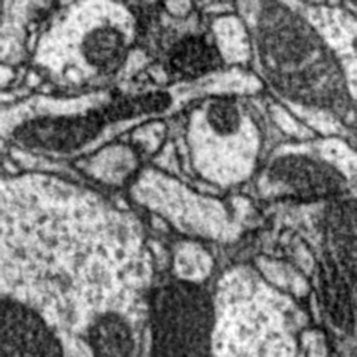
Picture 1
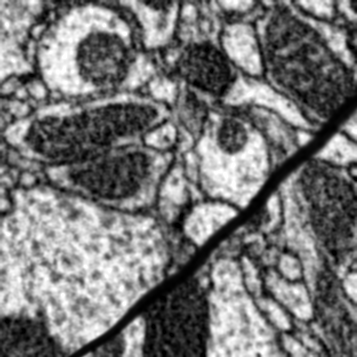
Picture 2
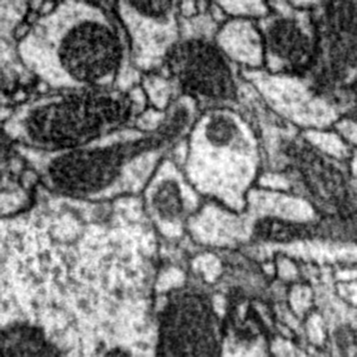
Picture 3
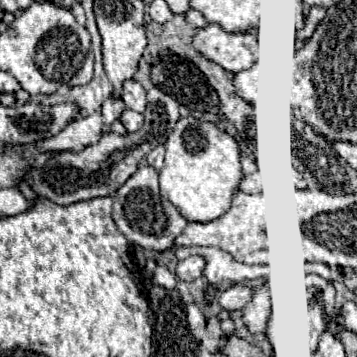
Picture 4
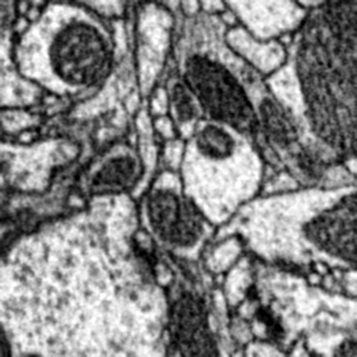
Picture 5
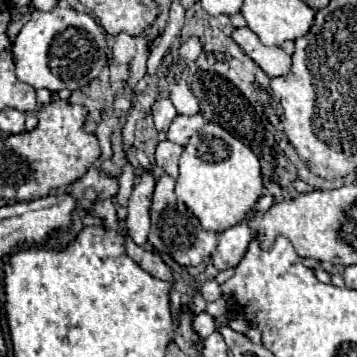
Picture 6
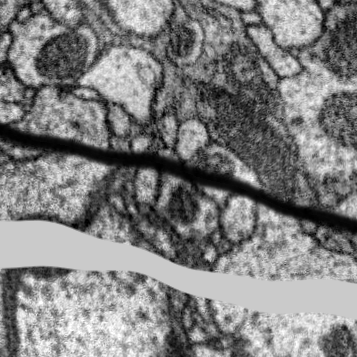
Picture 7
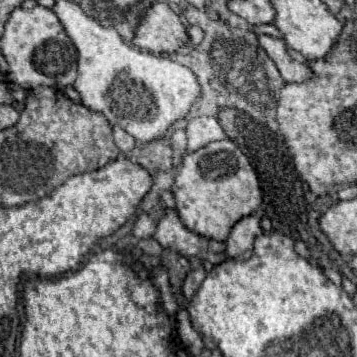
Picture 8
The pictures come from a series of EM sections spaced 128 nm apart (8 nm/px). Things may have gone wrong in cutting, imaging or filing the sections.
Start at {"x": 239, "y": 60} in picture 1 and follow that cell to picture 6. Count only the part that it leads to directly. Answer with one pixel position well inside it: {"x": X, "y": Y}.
{"x": 274, "y": 61}

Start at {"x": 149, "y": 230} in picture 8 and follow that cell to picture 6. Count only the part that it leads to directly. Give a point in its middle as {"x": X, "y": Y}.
{"x": 138, "y": 219}

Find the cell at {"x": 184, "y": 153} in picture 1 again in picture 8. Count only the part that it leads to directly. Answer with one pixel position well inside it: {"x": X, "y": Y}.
{"x": 155, "y": 157}

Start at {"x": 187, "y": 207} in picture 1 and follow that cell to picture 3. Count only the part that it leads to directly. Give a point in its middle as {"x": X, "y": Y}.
{"x": 277, "y": 223}

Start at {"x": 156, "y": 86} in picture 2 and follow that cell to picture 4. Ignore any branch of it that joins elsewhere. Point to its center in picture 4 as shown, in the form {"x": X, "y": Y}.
{"x": 134, "y": 95}

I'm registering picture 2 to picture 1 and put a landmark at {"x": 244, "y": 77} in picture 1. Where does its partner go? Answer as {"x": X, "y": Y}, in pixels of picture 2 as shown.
{"x": 252, "y": 87}

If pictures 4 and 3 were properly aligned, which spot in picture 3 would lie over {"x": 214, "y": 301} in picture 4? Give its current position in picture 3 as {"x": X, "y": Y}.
{"x": 240, "y": 299}

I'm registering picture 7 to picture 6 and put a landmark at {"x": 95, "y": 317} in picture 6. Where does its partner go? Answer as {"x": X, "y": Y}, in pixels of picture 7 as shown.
{"x": 94, "y": 322}

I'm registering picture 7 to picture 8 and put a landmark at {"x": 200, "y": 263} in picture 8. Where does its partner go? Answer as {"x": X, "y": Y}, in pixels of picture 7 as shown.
{"x": 204, "y": 240}

